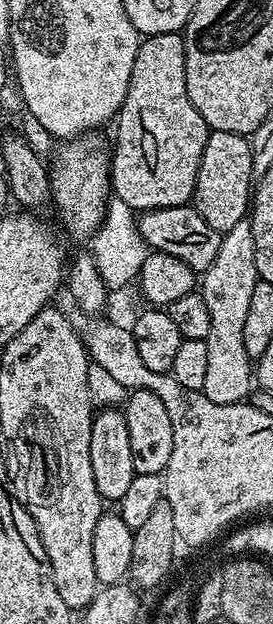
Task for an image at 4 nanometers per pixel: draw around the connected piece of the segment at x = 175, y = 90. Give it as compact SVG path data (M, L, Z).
M180 33L141 40L128 94L115 125L116 145L114 141L110 153L115 198L135 211L189 204L210 130L188 98L184 38Z

